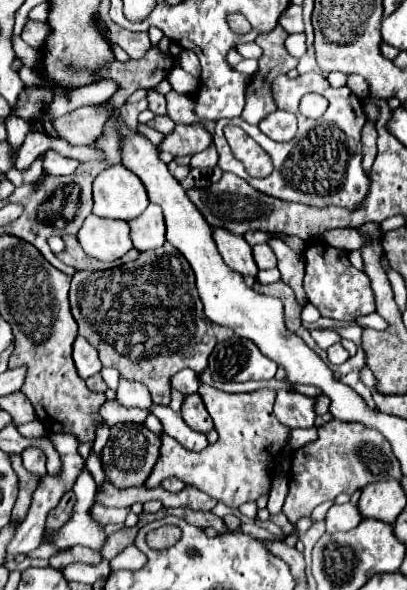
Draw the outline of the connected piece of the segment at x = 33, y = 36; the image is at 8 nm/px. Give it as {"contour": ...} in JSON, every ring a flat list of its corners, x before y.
{"contour":[[27,18,25,28,23,28,23,32,21,32,21,38,23,38,29,46,41,50,41,46,47,42,49,32,51,32,51,28,47,26,47,22,35,22,35,20]]}

